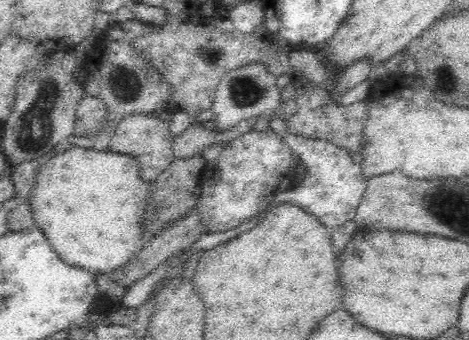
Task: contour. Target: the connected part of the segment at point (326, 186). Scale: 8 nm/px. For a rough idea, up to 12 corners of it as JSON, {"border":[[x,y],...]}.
{"border":[[268,125],[308,169],[284,202],[342,230],[369,178],[358,157],[330,141]]}

